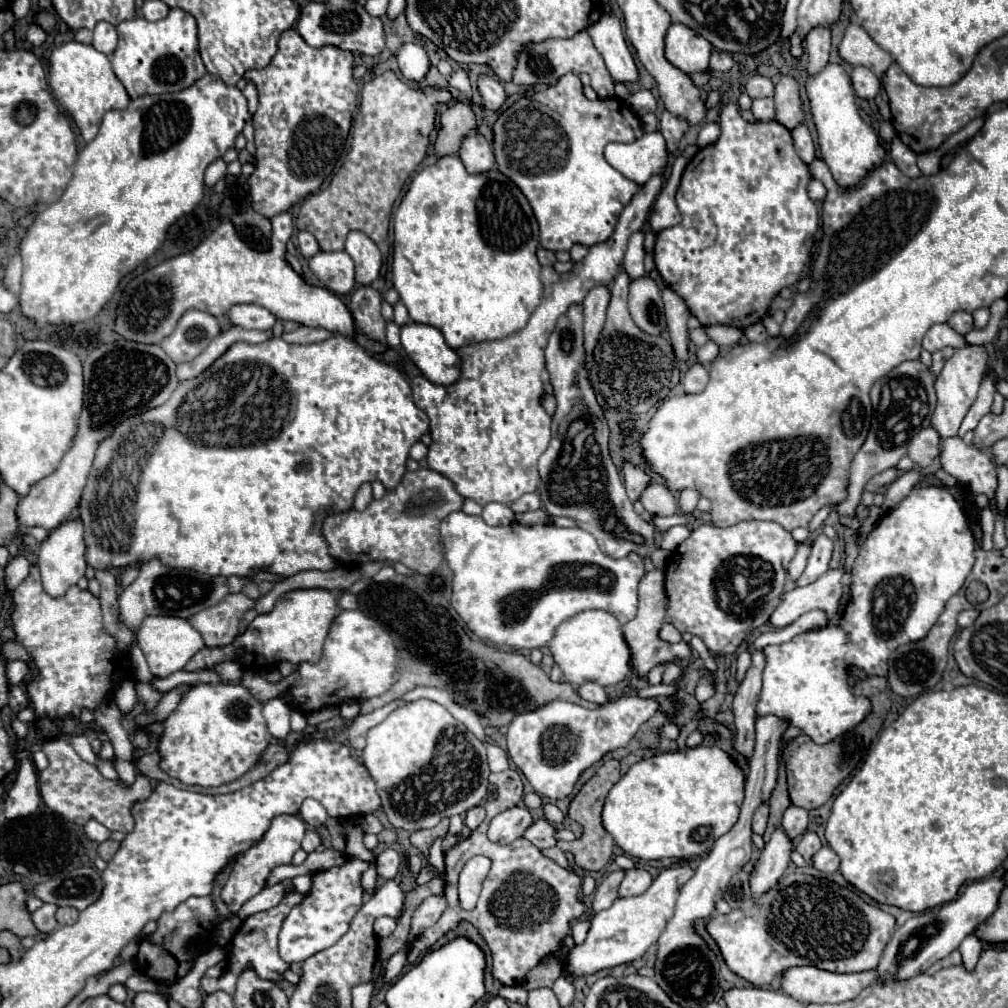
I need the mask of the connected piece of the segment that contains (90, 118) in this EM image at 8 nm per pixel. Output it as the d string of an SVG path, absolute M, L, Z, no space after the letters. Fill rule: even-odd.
M64 43L50 53L50 67L48 67L48 83L55 100L72 115L74 123L80 129L82 139L88 143L98 133L102 117L110 109L126 109L130 103L124 85L118 81L110 67L110 59L96 51L92 45L84 43Z

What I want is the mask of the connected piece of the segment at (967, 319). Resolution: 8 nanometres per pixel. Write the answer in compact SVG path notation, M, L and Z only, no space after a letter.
M956 311L956 313L948 319L948 325L950 325L954 331L958 331L960 335L966 335L968 331L974 329L974 319L972 319L972 315L970 315L968 311Z

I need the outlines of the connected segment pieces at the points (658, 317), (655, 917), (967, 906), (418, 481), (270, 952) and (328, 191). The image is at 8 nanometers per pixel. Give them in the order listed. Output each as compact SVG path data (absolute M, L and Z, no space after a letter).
M642 277L630 283L628 309L632 321L648 335L662 335L666 329L666 315L662 293L650 277Z
M678 865L664 869L644 891L642 895L634 897L618 897L612 907L596 913L592 917L592 925L588 931L588 937L582 945L576 945L570 949L566 957L566 971L570 971L574 977L578 975L590 975L600 969L616 967L622 963L630 963L640 959L646 949L658 941L660 933L664 931L666 923L670 921L670 915L674 913L674 903L678 899L680 887L694 875L694 869L688 865Z
M1002 877L976 881L976 883L968 885L964 889L964 893L960 897L956 897L954 901L940 905L936 909L924 911L920 915L914 915L902 927L896 927L896 931L894 931L890 943L886 945L886 949L880 957L880 963L876 967L876 973L878 973L876 983L884 985L888 979L908 981L908 979L924 973L936 961L950 955L960 945L960 941L974 931L974 927L982 919L992 915L992 911L996 909L1000 891L1002 891Z
M422 467L416 473L406 473L402 483L394 491L386 491L386 495L382 499L372 501L362 513L352 509L348 513L328 515L326 521L324 521L322 531L324 531L324 537L328 541L330 555L340 563L350 563L350 561L364 563L366 559L372 559L372 561L400 561L406 567L410 567L412 571L428 575L442 561L442 545L440 545L440 533L438 533L440 521L448 513L458 511L462 507L462 501L464 501L464 497L460 497L454 491L452 483L446 477L438 475L436 471L430 471L428 467Z
M288 891L282 901L268 909L268 911L262 911L262 913L256 913L256 915L250 915L240 931L234 935L232 939L232 945L230 945L230 957L228 957L228 965L226 965L226 971L222 973L222 977L218 979L208 979L208 977L202 977L202 989L204 993L214 993L214 991L226 991L226 993L232 993L232 977L240 975L240 971L252 963L252 967L258 971L258 975L262 979L268 979L268 981L280 981L284 979L284 971L290 969L290 965L286 961L282 961L282 957L278 955L278 931L280 931L280 925L282 925L282 919L288 915L290 907L298 905L300 901L304 899L304 895L298 895L294 891Z
M390 71L364 83L346 161L324 191L308 195L302 201L296 227L310 231L322 251L344 251L346 235L354 229L362 231L378 245L386 259L392 205L400 195L400 187L406 185L408 177L426 157L428 135L436 123L436 105L452 101L454 97L444 89L418 91Z

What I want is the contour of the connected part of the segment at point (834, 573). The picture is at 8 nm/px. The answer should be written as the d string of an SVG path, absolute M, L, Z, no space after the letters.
M828 569L818 581L788 591L778 609L772 613L770 623L774 627L786 627L800 615L820 609L828 615L828 625L840 625L838 603L842 597L842 573L842 569Z

